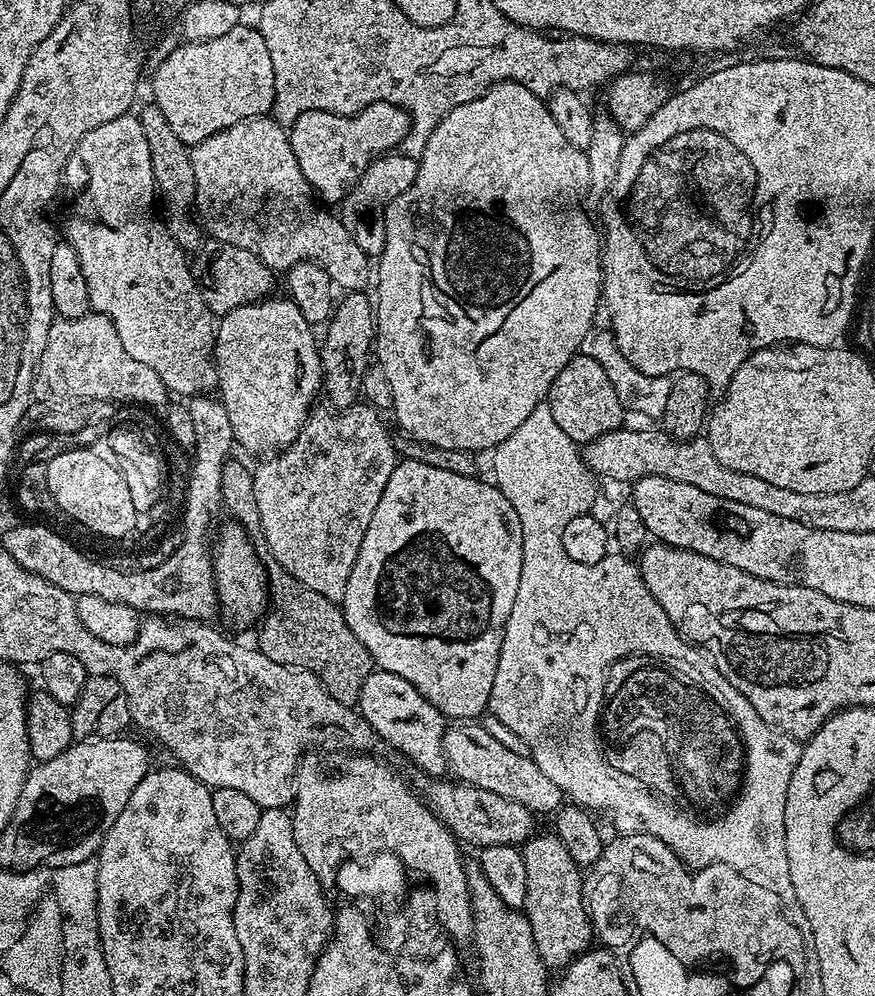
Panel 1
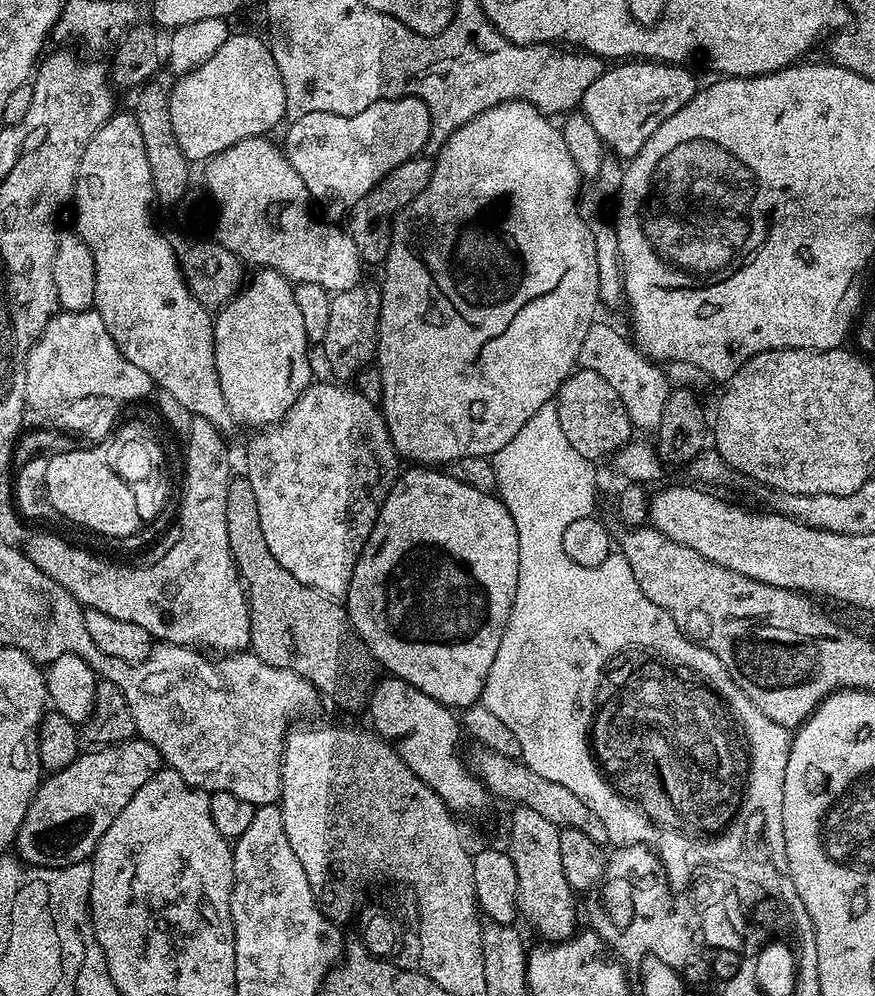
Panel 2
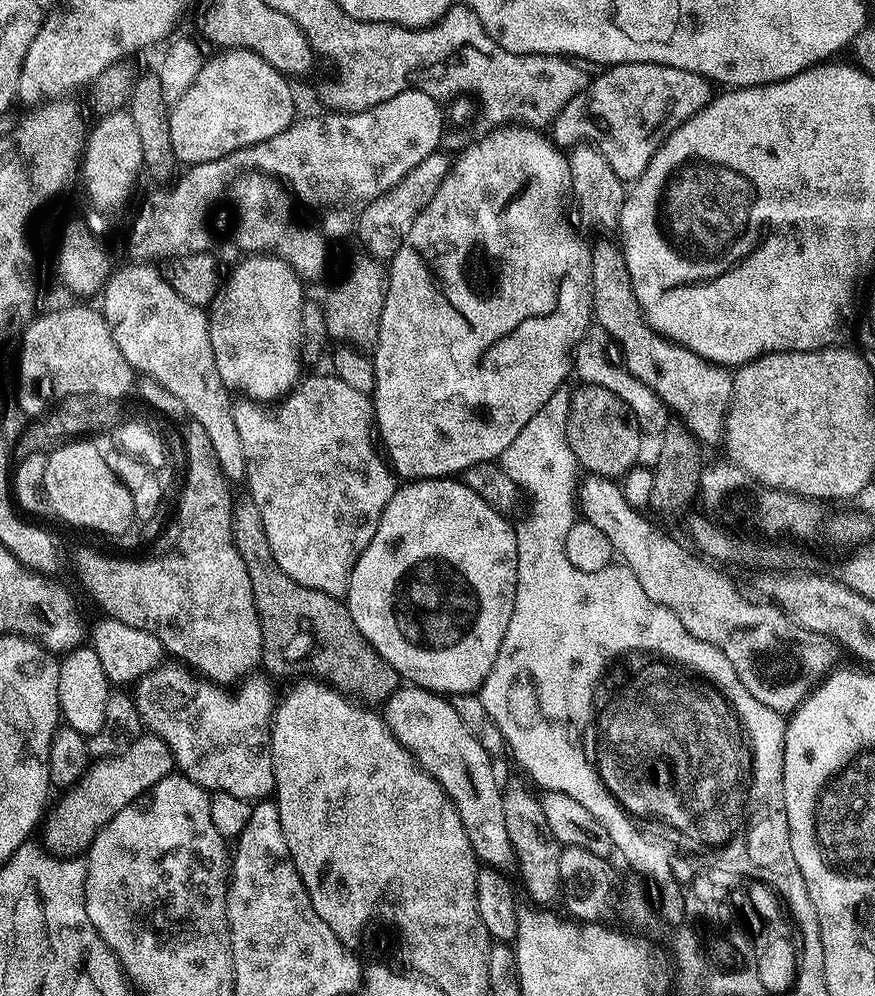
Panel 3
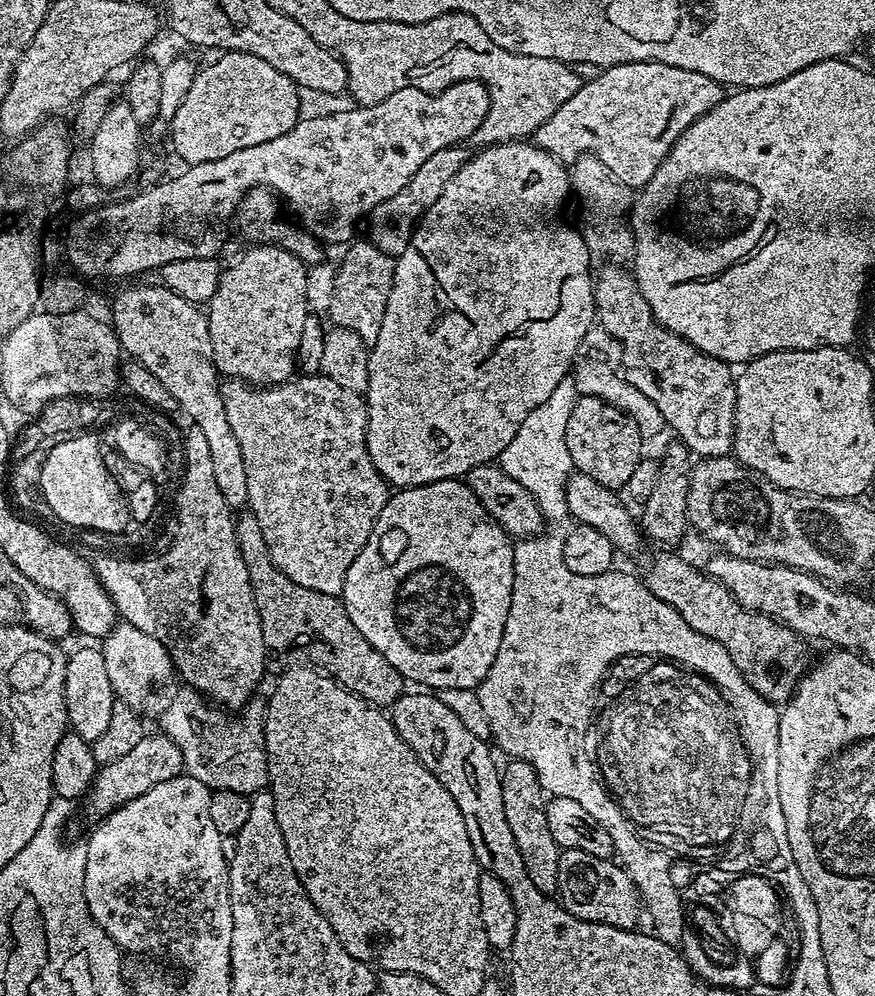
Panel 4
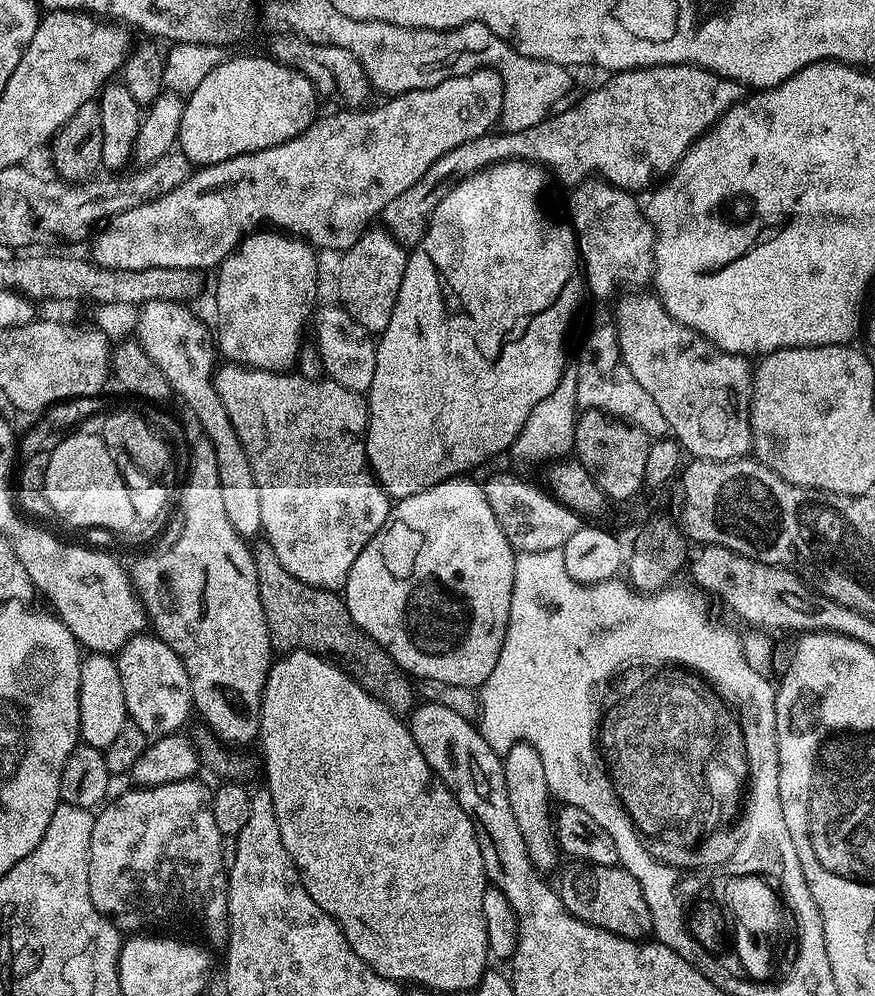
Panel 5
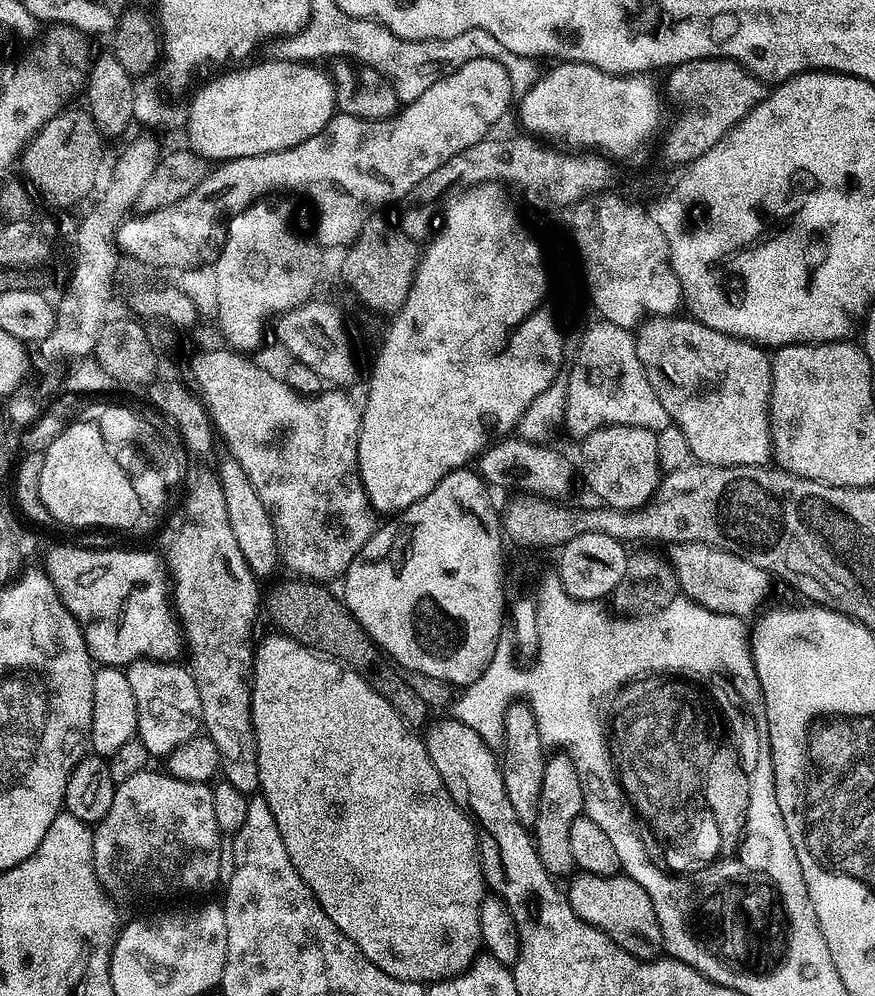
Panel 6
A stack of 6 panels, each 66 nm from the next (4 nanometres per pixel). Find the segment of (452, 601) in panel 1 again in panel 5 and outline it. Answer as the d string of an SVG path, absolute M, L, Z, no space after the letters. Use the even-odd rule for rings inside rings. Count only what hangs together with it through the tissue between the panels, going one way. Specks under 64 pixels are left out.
M453 478L443 480L441 484L430 486L418 494L410 494L406 498L395 501L389 507L386 522L366 542L362 554L354 558L354 566L350 566L350 574L346 578L342 589L342 599L350 610L350 618L378 646L386 650L389 658L397 664L409 677L424 679L438 679L439 682L454 683L473 690L490 678L490 670L494 670L494 662L498 662L498 654L502 650L502 642L506 638L506 630L510 622L510 598L514 590L514 566L517 553L510 546L506 534L502 534L502 526L498 526L498 518L494 510L490 510L490 502L486 502L486 494L479 483L468 480L472 478Z

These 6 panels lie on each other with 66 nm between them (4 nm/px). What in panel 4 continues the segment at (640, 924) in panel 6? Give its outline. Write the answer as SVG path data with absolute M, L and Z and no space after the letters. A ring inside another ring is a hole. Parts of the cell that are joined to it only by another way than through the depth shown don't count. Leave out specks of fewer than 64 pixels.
M563 849L558 862L557 895L566 911L582 921L633 929L640 915L639 893L627 871L611 859L600 859L582 850Z

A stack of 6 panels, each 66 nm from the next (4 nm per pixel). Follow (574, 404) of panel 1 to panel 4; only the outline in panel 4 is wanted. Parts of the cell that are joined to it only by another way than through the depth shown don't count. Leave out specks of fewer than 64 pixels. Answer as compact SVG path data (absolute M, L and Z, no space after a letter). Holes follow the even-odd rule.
M577 395L574 410L570 410L570 423L566 426L566 450L570 450L572 467L575 471L594 478L594 482L602 482L602 486L607 488L623 490L626 482L630 482L634 468L645 455L644 444L645 437L640 435L632 416L627 416L621 408L616 408L609 400L603 400L598 396Z

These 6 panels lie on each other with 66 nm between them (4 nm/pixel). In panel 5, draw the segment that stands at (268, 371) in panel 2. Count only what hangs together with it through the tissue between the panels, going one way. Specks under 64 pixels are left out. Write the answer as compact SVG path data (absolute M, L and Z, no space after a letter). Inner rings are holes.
M280 230L271 231L256 232L253 236L245 235L236 251L230 253L218 266L218 271L215 273L216 283L214 283L218 302L214 344L219 355L220 352L224 355L225 361L243 364L246 368L280 370L296 360L297 353L302 347L300 331L304 328L304 319L307 318L308 311L310 311L309 316L313 311L312 295L316 292L318 252L303 238L285 234Z

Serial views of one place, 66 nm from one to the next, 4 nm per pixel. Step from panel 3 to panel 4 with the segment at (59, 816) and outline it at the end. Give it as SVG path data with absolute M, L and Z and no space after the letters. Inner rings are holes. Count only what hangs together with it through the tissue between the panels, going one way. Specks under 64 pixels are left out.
M156 730L154 734L145 734L142 742L130 750L118 762L99 765L96 777L92 779L92 786L86 793L88 808L96 815L96 818L103 818L108 813L120 808L126 802L138 798L138 794L146 794L158 782L170 782L170 778L181 775L184 772L182 762L182 750L174 746L172 739L163 732Z

